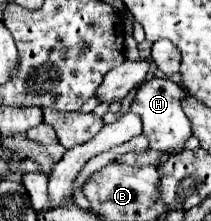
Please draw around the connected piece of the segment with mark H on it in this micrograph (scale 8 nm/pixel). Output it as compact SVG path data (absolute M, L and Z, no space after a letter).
M152 78L138 88L138 94L136 94L130 110L142 118L144 134L150 140L150 148L166 152L166 154L176 154L176 152L184 150L186 140L192 136L188 118L180 106L180 100L184 98L184 94L186 92L178 84L174 84L170 80L162 80L162 78Z

